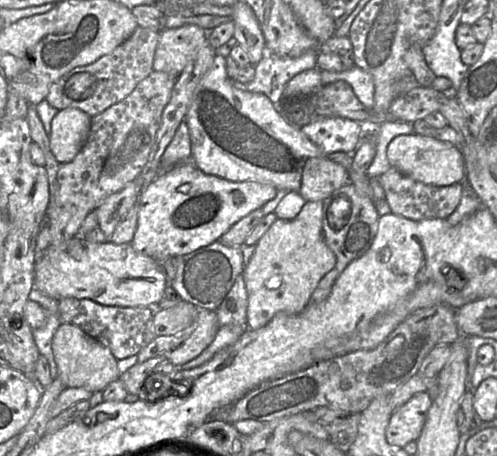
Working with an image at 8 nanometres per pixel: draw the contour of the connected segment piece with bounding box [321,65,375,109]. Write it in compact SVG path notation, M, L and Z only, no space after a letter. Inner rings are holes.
M356 65L343 72L321 70L321 81L323 85L344 81L351 86L355 96L366 108L372 109L374 106L374 80L369 73Z

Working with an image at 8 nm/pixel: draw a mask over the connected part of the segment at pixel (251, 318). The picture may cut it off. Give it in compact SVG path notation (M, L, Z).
M307 201L294 219L276 219L256 244L255 252L242 274L248 296L247 326L249 330L262 328L278 312L290 315L301 313L309 304L309 299L321 278L334 268L336 258L324 240L322 216L323 201Z

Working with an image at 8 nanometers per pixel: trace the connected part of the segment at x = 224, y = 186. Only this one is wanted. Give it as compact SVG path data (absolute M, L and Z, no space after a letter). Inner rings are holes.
M192 162L163 170L139 195L133 249L152 258L183 256L210 245L234 224L272 200L277 189L257 182L233 182L207 175Z

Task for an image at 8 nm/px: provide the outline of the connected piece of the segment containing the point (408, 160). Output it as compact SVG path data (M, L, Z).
M419 134L399 135L387 147L387 158L392 168L425 184L449 186L462 183L466 178L466 165L461 150L448 142Z

